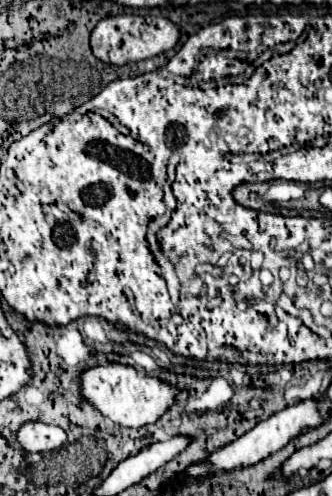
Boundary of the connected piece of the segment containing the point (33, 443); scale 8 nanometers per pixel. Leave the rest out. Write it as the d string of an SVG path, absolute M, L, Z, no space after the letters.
M26 423L18 431L18 441L28 453L44 453L58 449L66 441L66 433L56 425Z

